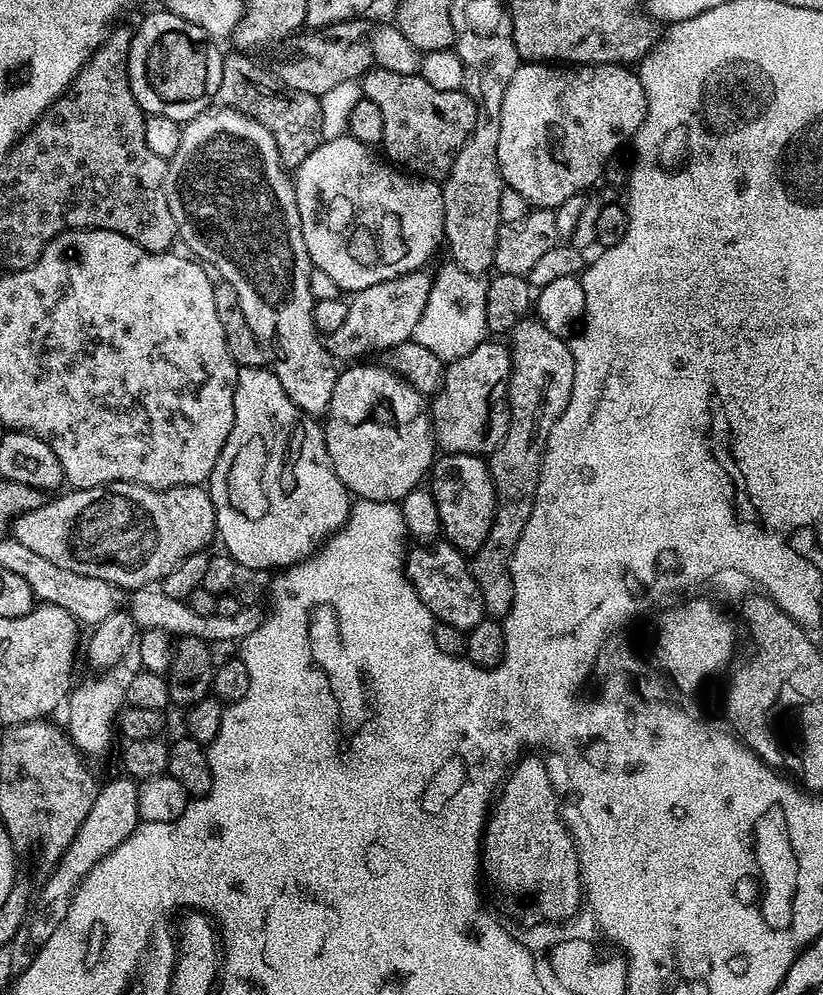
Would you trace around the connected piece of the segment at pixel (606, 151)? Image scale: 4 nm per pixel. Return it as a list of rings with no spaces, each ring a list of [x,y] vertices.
[[[524,62],[521,63],[518,70],[514,70],[514,78],[510,78],[510,86],[506,86],[506,98],[502,98],[502,114],[500,115],[500,129],[498,130],[498,166],[500,167],[500,173],[504,179],[505,185],[514,190],[518,190],[518,194],[522,194],[522,198],[528,200],[529,205],[533,209],[537,208],[546,208],[549,210],[556,210],[560,207],[560,204],[566,202],[568,198],[572,195],[578,195],[580,193],[587,193],[587,188],[591,186],[592,183],[599,181],[604,174],[604,167],[606,166],[609,159],[615,157],[620,147],[624,143],[631,141],[636,135],[636,131],[642,126],[642,122],[646,118],[646,110],[648,109],[648,103],[646,102],[646,90],[642,90],[642,82],[640,81],[639,75],[631,67],[622,65],[622,64],[581,64],[579,66],[557,66],[552,62]]]

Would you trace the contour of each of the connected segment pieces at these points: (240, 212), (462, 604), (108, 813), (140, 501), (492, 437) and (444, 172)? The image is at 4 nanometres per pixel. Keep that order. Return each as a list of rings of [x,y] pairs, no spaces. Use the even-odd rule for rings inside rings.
[[[213,106],[208,111],[198,114],[193,120],[187,121],[180,129],[178,154],[174,154],[172,159],[168,161],[168,183],[166,187],[170,214],[174,214],[176,231],[182,244],[184,240],[185,246],[189,248],[187,251],[193,257],[203,261],[205,265],[211,266],[213,264],[217,272],[215,272],[215,275],[217,277],[220,275],[219,279],[223,283],[234,286],[236,297],[242,306],[242,314],[246,318],[250,330],[254,330],[254,338],[258,338],[263,347],[270,353],[270,367],[275,372],[278,382],[282,382],[282,390],[286,390],[290,402],[294,402],[294,406],[298,406],[298,410],[306,416],[323,417],[328,411],[330,398],[334,394],[334,382],[338,375],[337,361],[326,347],[325,341],[324,344],[320,341],[323,340],[321,333],[317,332],[314,326],[314,318],[312,317],[314,301],[310,294],[310,274],[313,266],[312,259],[308,257],[308,251],[306,250],[306,238],[302,238],[302,218],[298,214],[296,185],[289,169],[285,168],[280,161],[280,151],[270,134],[270,130],[266,130],[266,126],[262,126],[250,116],[245,116],[243,112],[236,111],[235,108]]]
[[[428,542],[423,546],[416,546],[413,552],[411,549],[406,556],[406,575],[414,586],[418,598],[428,607],[437,621],[449,623],[450,626],[457,627],[462,633],[467,634],[471,628],[478,626],[478,622],[485,620],[482,590],[478,590],[478,582],[472,573],[469,557],[457,550],[453,544]]]
[[[131,778],[112,780],[108,785],[101,787],[94,798],[94,806],[90,806],[90,814],[82,822],[78,834],[70,842],[68,849],[60,858],[60,863],[51,869],[51,876],[44,888],[39,889],[34,902],[34,911],[29,917],[26,931],[29,943],[40,947],[50,940],[52,934],[58,930],[62,919],[72,905],[73,894],[84,880],[86,874],[106,854],[117,851],[120,843],[141,823],[138,810],[138,784]]]
[[[119,480],[113,484],[104,484],[101,488],[68,490],[65,496],[60,496],[57,500],[49,499],[38,510],[30,510],[17,518],[10,532],[15,540],[22,542],[22,546],[26,546],[29,550],[34,550],[34,554],[42,554],[42,558],[47,558],[50,562],[54,562],[54,566],[62,566],[62,570],[74,570],[74,574],[86,574],[90,578],[102,578],[106,582],[116,585],[121,590],[127,590],[127,588],[139,590],[145,586],[152,586],[157,582],[163,581],[164,576],[170,574],[170,570],[174,570],[190,554],[203,552],[209,547],[207,544],[214,540],[214,537],[217,535],[216,511],[212,505],[212,500],[208,497],[207,487],[199,484],[187,484],[181,488],[154,489],[147,488],[141,484],[131,484],[130,482]]]
[[[479,344],[470,354],[451,361],[443,369],[442,389],[430,400],[432,434],[445,453],[465,452],[484,456],[496,451],[508,429],[508,379],[512,377],[512,353],[500,344]]]
[[[373,67],[371,70],[364,73],[362,77],[362,96],[363,99],[374,102],[376,107],[376,115],[378,117],[378,132],[382,137],[382,144],[384,140],[384,152],[383,155],[387,157],[393,165],[399,166],[401,169],[407,170],[409,173],[417,176],[423,176],[430,180],[437,182],[443,181],[444,177],[448,175],[448,172],[454,166],[454,160],[458,158],[458,152],[462,150],[464,144],[468,143],[468,140],[472,136],[472,131],[476,125],[476,104],[468,96],[467,92],[463,90],[438,90],[437,87],[432,86],[430,82],[426,80],[420,74],[394,74],[394,70],[386,70],[385,68]]]

